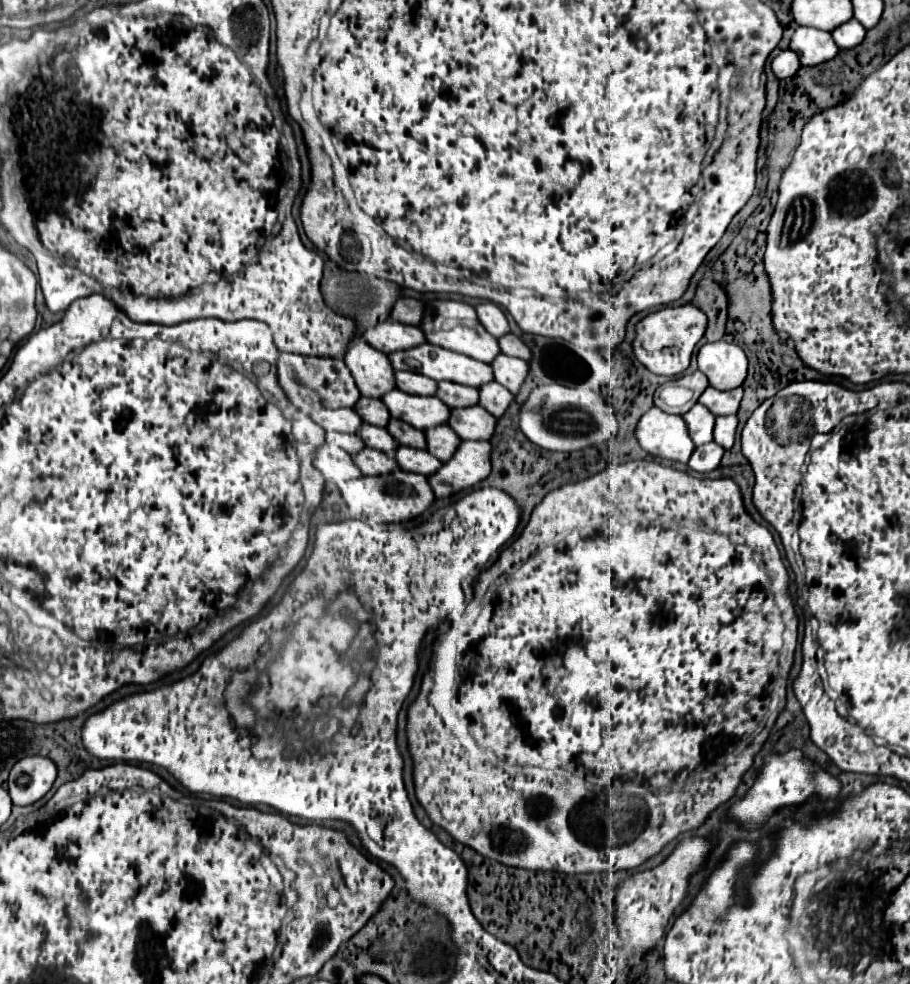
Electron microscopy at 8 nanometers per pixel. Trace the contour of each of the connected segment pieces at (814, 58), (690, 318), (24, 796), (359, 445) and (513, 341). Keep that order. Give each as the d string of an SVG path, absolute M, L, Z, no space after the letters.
M800 26L800 28L796 28L796 32L792 36L790 50L794 50L798 54L802 66L818 66L822 62L832 60L840 48L832 40L830 32Z
M692 304L652 312L636 326L638 332L632 344L634 354L650 372L660 374L660 376L678 376L690 366L692 352L698 340L704 336L706 326L708 326L706 314Z
M26 756L10 770L8 792L16 806L38 802L54 784L58 774L56 764L46 756Z
M328 432L326 434L328 442L336 442L336 446L340 446L342 450L346 450L348 454L358 454L364 448L364 442L360 436L356 434L336 434L336 432Z
M506 334L504 338L498 340L502 352L506 356L516 356L516 358L522 358L522 360L530 360L532 358L532 352L528 350L528 346L514 334Z

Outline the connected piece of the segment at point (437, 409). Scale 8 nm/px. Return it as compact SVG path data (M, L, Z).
M392 390L382 402L388 406L392 418L408 422L418 430L442 426L450 418L450 408L436 396L412 396L402 390Z

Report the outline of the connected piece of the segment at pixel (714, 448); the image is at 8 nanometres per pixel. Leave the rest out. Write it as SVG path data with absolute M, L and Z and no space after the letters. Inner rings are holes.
M708 442L704 446L698 446L688 462L688 466L696 472L712 472L720 466L720 460L722 460L722 454L724 454L724 448L718 446L716 442Z

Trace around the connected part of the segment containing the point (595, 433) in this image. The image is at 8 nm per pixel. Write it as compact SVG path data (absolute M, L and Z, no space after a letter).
M562 384L538 386L520 410L520 430L530 442L550 452L572 452L598 446L618 434L614 408L592 390L568 388Z

